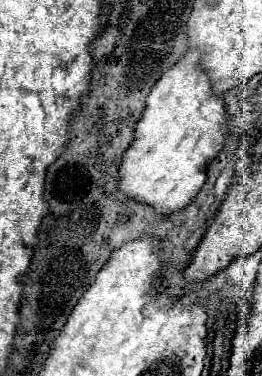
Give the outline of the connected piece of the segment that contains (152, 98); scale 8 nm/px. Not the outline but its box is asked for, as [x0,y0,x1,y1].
[120,49,228,217]

